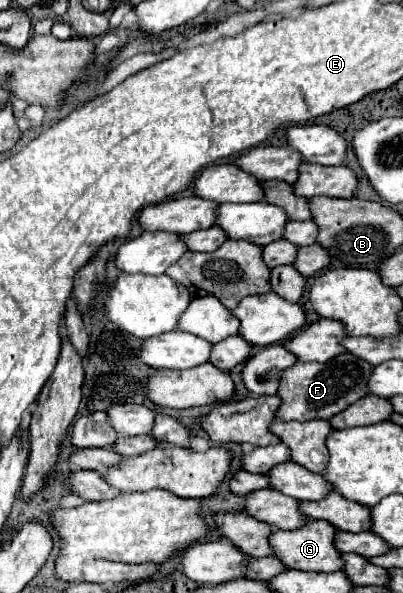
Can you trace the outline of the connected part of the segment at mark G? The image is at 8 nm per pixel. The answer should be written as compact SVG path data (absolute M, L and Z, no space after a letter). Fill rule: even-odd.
M311 520L303 528L297 530L275 530L271 534L271 546L275 548L275 556L287 564L287 568L295 570L315 570L315 572L337 572L345 568L345 560L335 548L337 528L327 524L325 520Z

